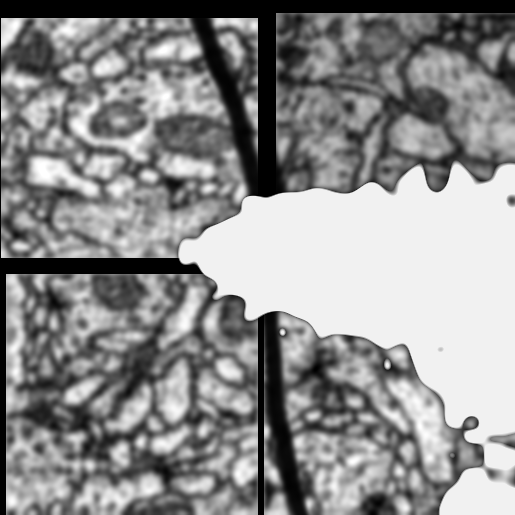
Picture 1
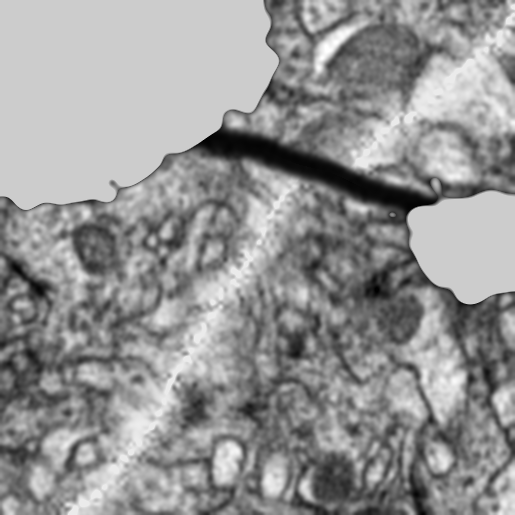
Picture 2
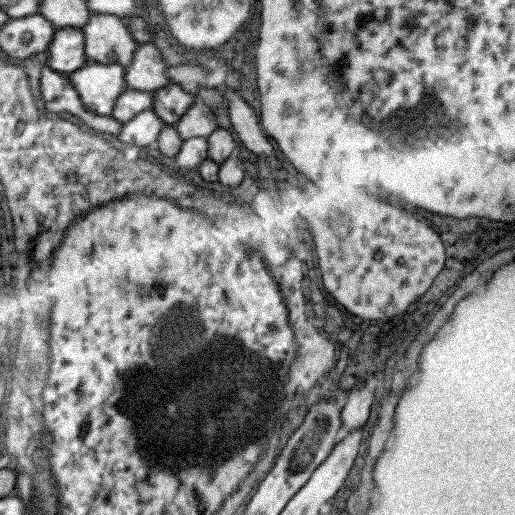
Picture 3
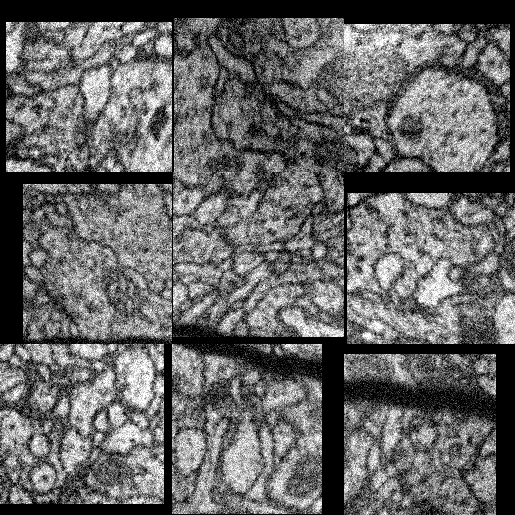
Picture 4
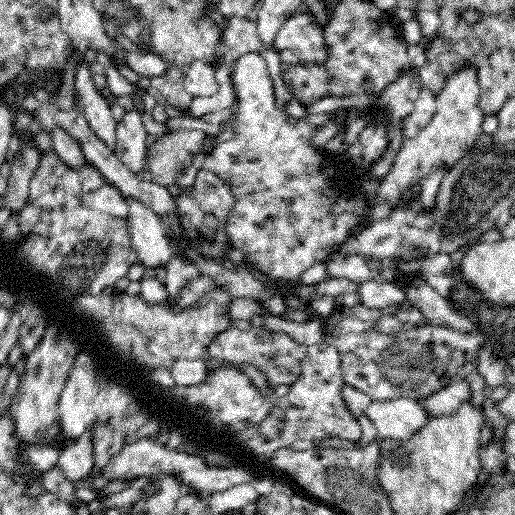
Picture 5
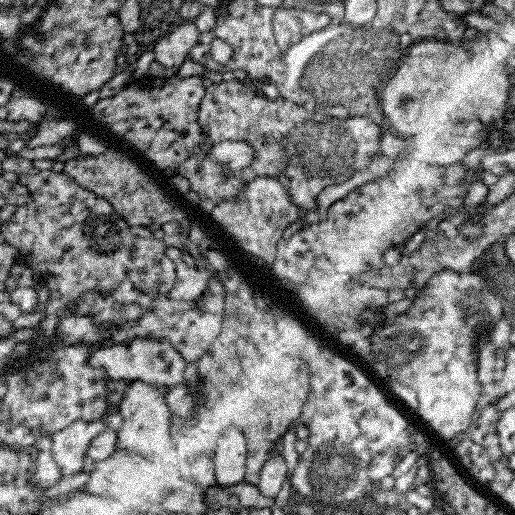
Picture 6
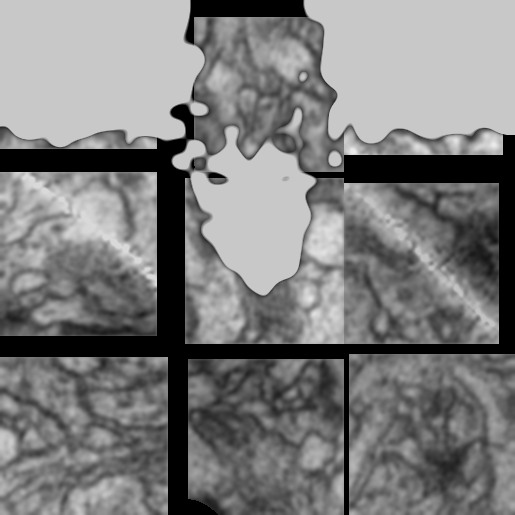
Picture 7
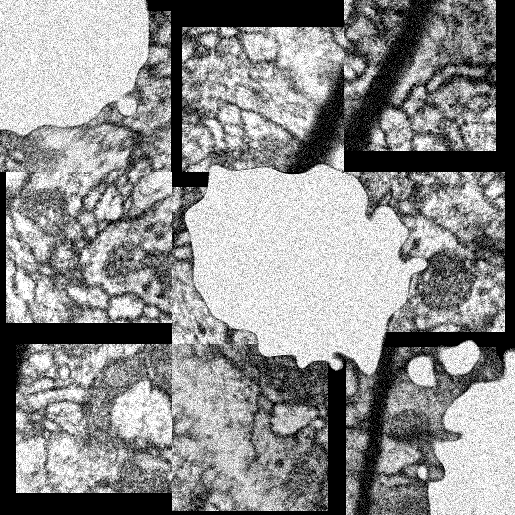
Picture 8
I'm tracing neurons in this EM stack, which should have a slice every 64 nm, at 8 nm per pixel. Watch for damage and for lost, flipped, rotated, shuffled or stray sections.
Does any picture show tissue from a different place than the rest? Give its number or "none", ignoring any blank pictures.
3

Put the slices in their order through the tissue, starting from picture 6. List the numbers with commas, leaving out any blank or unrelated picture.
6, 2, 4, 7, 5, 1, 8

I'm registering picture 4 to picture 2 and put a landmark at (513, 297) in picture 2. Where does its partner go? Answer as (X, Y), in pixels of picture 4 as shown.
(486, 368)

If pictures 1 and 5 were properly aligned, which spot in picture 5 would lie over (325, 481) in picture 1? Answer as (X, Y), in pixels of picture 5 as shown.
(335, 46)

